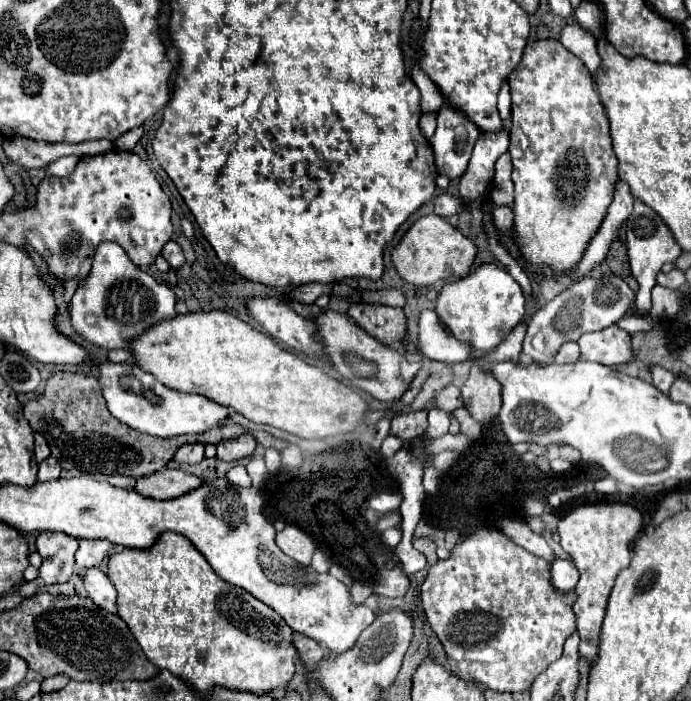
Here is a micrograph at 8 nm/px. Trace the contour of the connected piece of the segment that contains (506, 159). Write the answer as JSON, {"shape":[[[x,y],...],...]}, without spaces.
{"shape":[[[504,153],[496,161],[496,173],[494,173],[492,191],[490,191],[494,205],[512,205],[514,203],[514,187],[510,181],[510,173],[512,173],[510,153]]]}

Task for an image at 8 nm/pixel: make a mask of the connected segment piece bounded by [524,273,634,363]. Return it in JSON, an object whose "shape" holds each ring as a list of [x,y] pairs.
{"shape":[[[614,273],[604,277],[588,275],[576,281],[560,295],[556,295],[542,309],[538,309],[538,313],[528,323],[524,353],[528,353],[536,363],[552,363],[558,349],[566,341],[578,341],[588,331],[600,331],[616,323],[618,319],[624,317],[632,301],[634,301],[634,291],[628,287],[628,283],[624,283],[622,277]]]}

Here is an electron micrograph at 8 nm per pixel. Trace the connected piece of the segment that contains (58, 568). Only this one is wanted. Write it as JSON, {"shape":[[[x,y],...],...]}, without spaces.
{"shape":[[[44,531],[36,539],[36,547],[42,555],[42,567],[38,579],[38,587],[48,583],[66,583],[74,573],[74,553],[78,549],[78,539],[68,537],[66,533]]]}

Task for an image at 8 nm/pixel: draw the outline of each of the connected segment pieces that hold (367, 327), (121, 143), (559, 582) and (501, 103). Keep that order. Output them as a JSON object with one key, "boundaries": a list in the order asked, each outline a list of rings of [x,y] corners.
{"boundaries":[[[[356,303],[350,307],[350,317],[372,337],[376,337],[378,341],[390,345],[392,341],[402,341],[404,333],[406,333],[406,317],[402,313],[402,309],[398,307],[386,307],[386,305],[364,305],[364,303]]],[[[142,125],[142,127],[136,127],[136,129],[128,131],[128,133],[124,133],[118,141],[114,141],[114,145],[116,145],[116,149],[132,151],[132,149],[134,149],[134,145],[140,141],[140,137],[142,137],[142,135],[144,135],[144,125]]],[[[556,559],[552,563],[552,567],[550,567],[550,577],[552,577],[552,585],[554,585],[556,591],[568,593],[568,591],[574,591],[580,575],[578,575],[578,571],[576,571],[572,561]]],[[[504,81],[504,85],[500,87],[500,93],[498,93],[498,111],[500,111],[500,117],[504,121],[510,119],[510,85],[508,85],[508,81]]]]}

